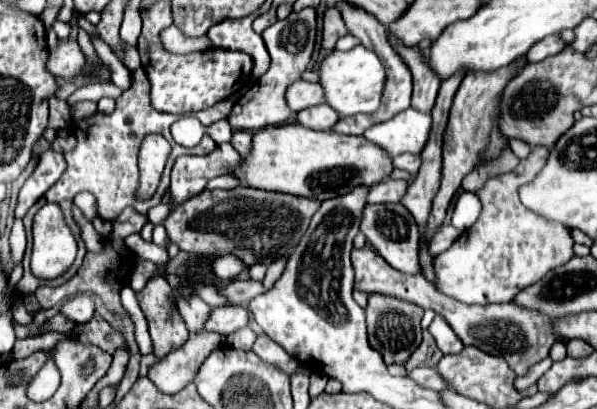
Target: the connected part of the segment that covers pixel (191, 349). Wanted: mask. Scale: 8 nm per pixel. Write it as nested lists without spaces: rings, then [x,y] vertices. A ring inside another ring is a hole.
[[[202,331],[198,335],[190,335],[190,339],[182,347],[174,349],[172,355],[154,363],[148,369],[148,377],[162,393],[178,393],[194,379],[204,359],[224,341],[224,335],[218,333]]]

